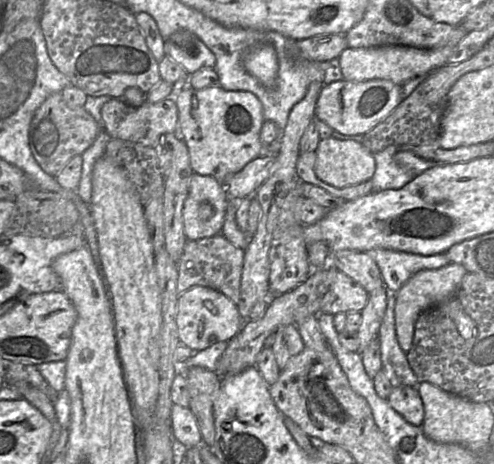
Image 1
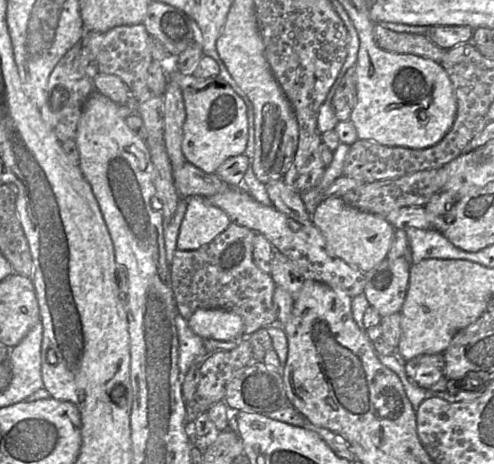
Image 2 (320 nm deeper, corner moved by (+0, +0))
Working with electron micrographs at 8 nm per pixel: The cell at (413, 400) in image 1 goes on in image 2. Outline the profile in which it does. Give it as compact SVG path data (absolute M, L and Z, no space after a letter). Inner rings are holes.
M442 353L423 354L405 364L407 377L422 388L430 388L444 377L445 360Z

